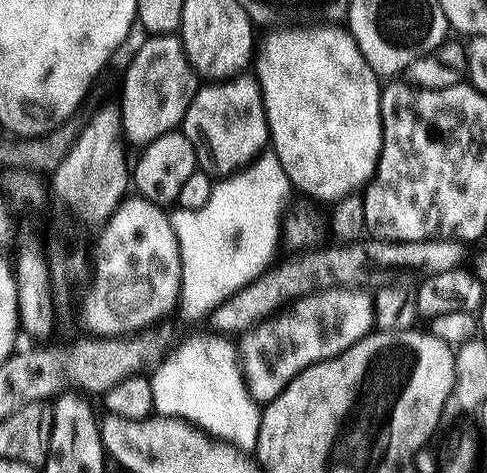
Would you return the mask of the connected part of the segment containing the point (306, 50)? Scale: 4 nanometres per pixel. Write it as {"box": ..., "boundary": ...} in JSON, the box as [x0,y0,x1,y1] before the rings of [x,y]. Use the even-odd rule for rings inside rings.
{"box":[254,24,384,202],"boundary":[[[324,24],[318,25],[317,28],[276,28],[261,44],[259,41],[258,51],[254,56],[254,68],[256,64],[254,75],[260,82],[260,93],[264,95],[264,113],[268,119],[271,151],[275,152],[276,157],[280,159],[289,181],[295,187],[297,184],[306,195],[313,196],[316,200],[328,200],[327,202],[335,202],[343,196],[353,195],[367,185],[375,173],[376,162],[380,157],[380,147],[384,141],[384,131],[380,125],[381,81],[375,70],[362,58],[351,32],[343,27],[340,28],[327,28]]]}

